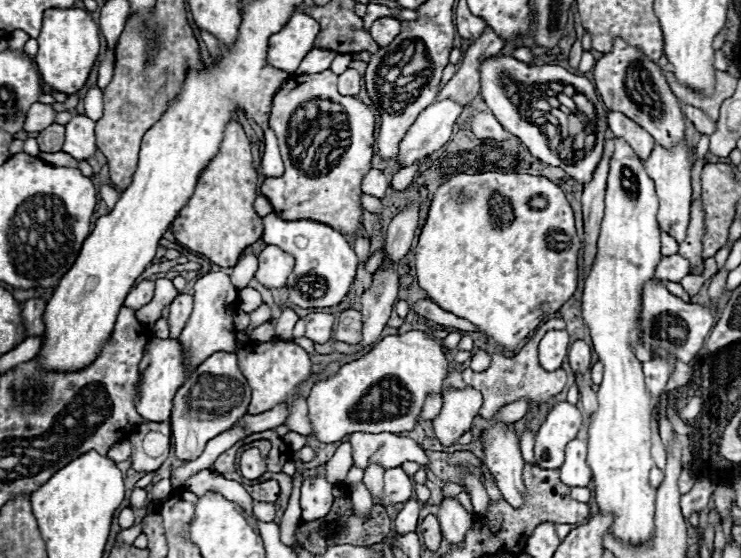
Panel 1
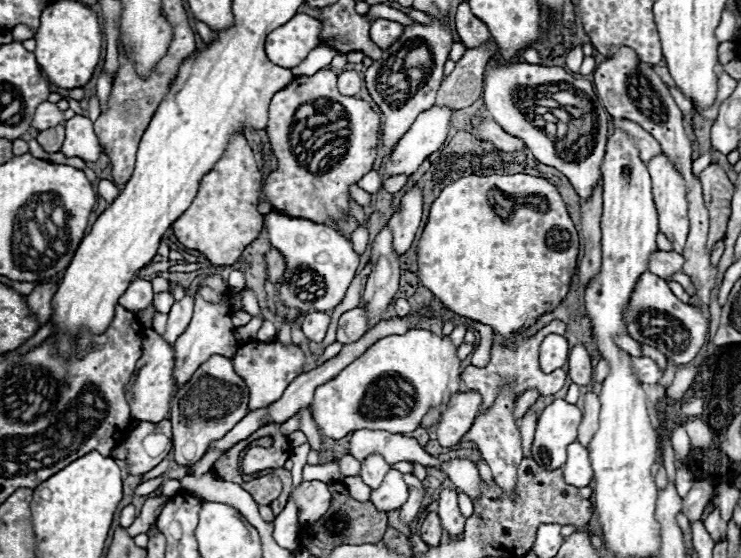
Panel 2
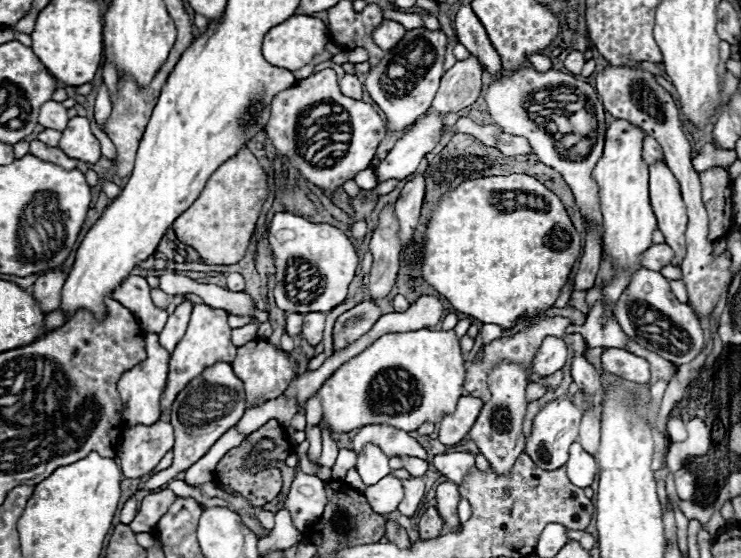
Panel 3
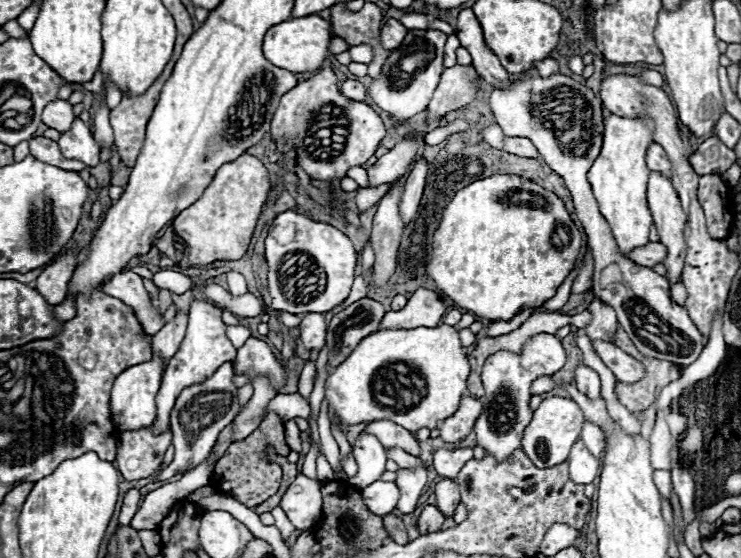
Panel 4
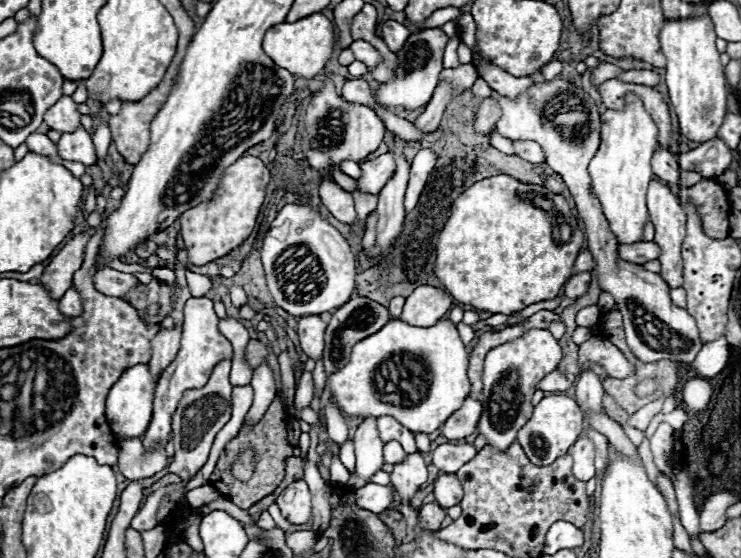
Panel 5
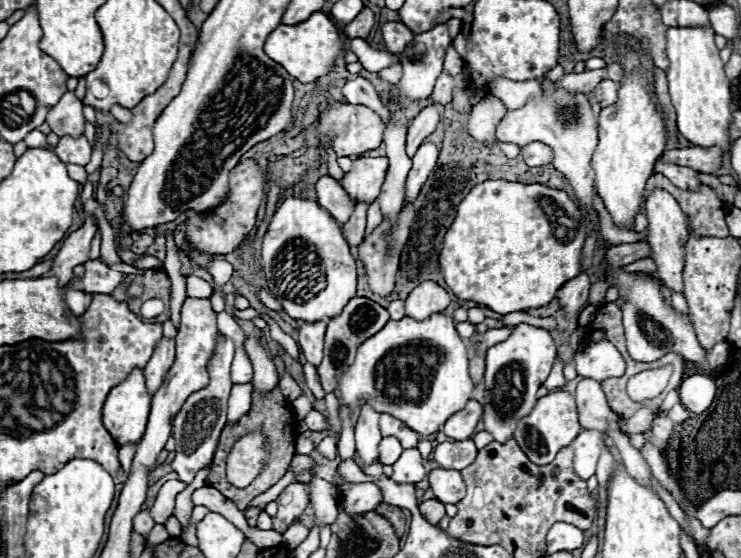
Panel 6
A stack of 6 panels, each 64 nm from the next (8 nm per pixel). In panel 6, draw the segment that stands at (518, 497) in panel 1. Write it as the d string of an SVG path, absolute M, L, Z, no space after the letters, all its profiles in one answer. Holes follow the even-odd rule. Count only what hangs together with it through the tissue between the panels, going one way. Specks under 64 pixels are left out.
M520 324L514 328L512 336L502 344L496 344L486 354L486 396L484 396L484 430L492 434L494 442L508 442L518 426L518 422L528 416L536 404L536 390L548 378L552 364L558 356L554 340L548 330Z

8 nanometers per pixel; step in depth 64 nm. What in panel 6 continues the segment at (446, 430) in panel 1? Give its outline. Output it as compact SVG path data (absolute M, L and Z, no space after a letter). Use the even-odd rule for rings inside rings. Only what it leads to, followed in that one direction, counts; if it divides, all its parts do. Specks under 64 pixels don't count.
M468 400L466 406L460 412L452 414L446 420L444 432L452 440L468 440L474 434L480 418L482 418L482 404L476 402L476 400Z

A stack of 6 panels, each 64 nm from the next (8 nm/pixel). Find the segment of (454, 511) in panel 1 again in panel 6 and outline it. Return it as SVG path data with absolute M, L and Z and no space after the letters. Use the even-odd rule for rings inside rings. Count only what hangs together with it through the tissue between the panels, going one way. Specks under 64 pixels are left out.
M436 468L428 474L428 480L436 500L440 500L442 504L458 504L466 494L466 486L458 470Z

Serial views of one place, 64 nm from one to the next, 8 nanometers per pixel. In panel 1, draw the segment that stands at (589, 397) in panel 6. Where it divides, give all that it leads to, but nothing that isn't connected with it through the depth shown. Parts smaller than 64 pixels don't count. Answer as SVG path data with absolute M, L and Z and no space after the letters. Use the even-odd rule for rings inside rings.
M576 340L572 342L570 346L570 366L574 372L582 372L582 374L588 374L590 370L590 356L592 356L592 350L590 346L584 342L584 340Z

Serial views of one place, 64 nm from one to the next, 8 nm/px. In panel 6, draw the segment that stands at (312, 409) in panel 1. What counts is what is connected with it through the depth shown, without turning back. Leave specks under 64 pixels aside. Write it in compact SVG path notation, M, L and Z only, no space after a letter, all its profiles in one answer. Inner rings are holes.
M434 314L426 322L416 322L410 318L390 320L380 332L376 332L372 338L358 346L356 360L342 376L338 376L336 390L340 402L350 410L356 406L360 408L364 404L370 404L378 414L392 414L414 432L428 436L438 432L454 412L466 406L466 400L470 400L470 394L474 390L474 384L468 374L468 352L454 328L452 318L444 314Z

